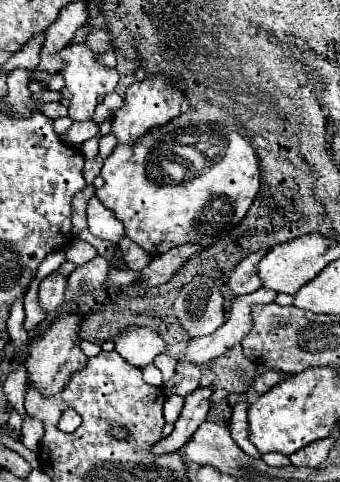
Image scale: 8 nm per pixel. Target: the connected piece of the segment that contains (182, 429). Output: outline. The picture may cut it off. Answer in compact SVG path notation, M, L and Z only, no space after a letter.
M200 387L186 397L184 409L174 425L174 431L152 447L154 455L176 453L186 445L186 441L192 437L194 429L198 429L198 425L206 419L206 413L210 407L210 395L212 395L212 387Z

